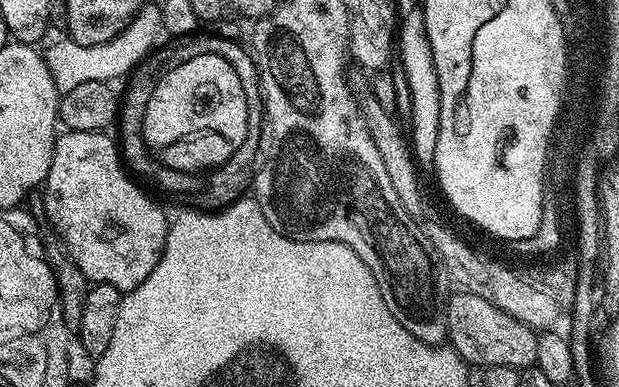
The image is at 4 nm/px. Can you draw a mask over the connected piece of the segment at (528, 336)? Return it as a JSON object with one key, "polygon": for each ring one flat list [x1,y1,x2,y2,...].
{"polygon":[[454,292,446,300,446,321,450,346,471,367,486,369,491,366,511,366,516,370,532,368,538,357,538,334,536,330,500,311,474,293]]}

